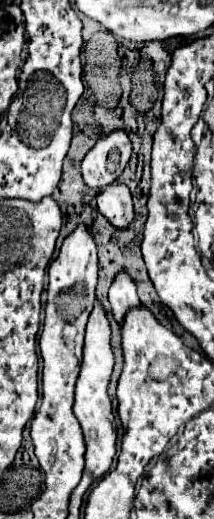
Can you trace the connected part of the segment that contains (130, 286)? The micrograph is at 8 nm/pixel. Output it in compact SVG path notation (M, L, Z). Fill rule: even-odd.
M120 271L112 285L110 285L110 293L108 293L108 299L110 299L110 305L112 305L112 313L114 317L118 319L118 323L122 323L124 319L124 313L136 305L140 305L140 299L136 295L136 283L134 279L126 273L126 271Z

